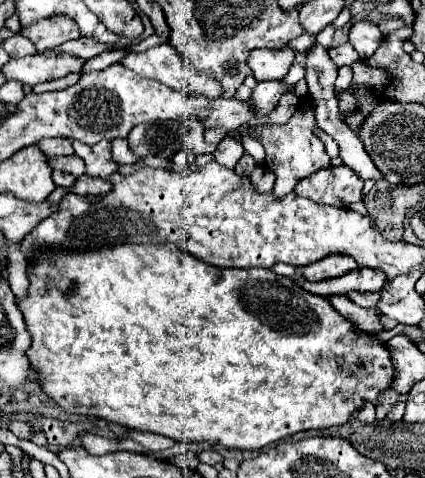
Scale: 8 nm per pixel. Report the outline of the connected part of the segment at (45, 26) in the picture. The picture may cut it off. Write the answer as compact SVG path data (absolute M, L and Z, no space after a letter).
M58 16L58 20L40 20L38 24L32 24L30 28L22 28L20 34L30 38L34 46L38 48L38 52L54 48L54 44L80 38L78 28L74 28L74 22L66 20L66 16Z

